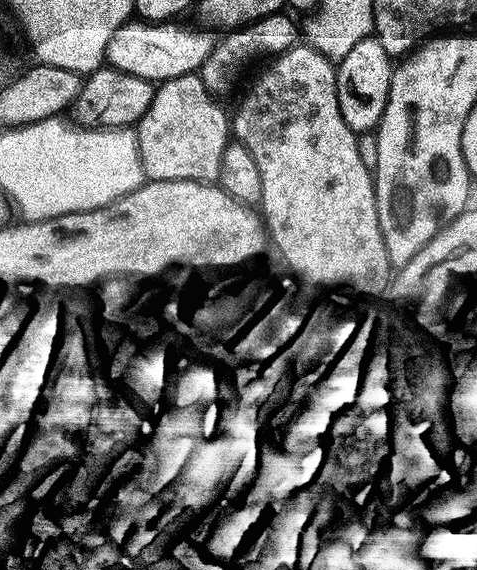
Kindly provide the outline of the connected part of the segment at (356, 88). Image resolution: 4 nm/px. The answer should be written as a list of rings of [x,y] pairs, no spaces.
[[[377,45],[362,46],[342,63],[342,112],[348,129],[357,139],[381,135],[392,101],[395,66],[395,60]]]

